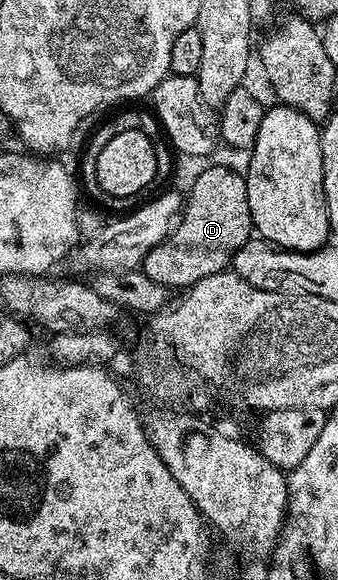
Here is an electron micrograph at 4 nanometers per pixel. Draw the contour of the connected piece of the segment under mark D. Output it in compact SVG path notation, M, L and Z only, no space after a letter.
M208 166L192 182L192 191L182 206L182 213L167 238L145 256L142 269L146 276L169 288L190 288L206 276L229 269L232 258L253 237L254 227L246 177L228 166Z

